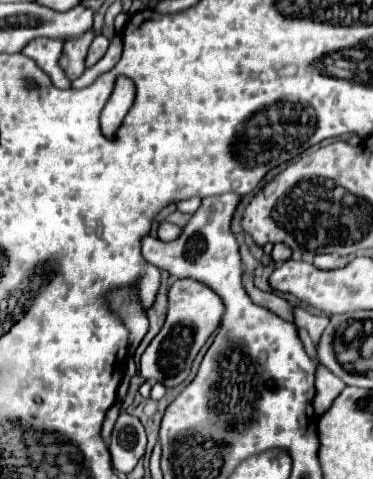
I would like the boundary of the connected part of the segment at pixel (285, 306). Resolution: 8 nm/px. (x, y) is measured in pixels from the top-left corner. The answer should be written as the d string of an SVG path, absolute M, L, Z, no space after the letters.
M244 279L244 287L246 287L250 299L252 299L256 305L262 305L262 307L270 309L272 313L276 313L278 317L282 317L282 319L294 323L294 311L292 311L292 307L290 307L288 301L284 301L282 297L278 297L278 295L274 295L274 293L262 293L260 289L256 289L256 287L252 285L250 279Z

